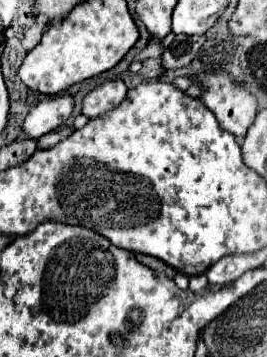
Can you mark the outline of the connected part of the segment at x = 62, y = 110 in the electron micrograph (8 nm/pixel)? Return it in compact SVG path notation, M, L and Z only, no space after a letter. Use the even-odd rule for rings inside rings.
M55 96L39 102L35 108L29 110L25 116L21 134L25 138L41 138L47 132L53 132L65 124L65 120L73 112L73 98L71 96Z

